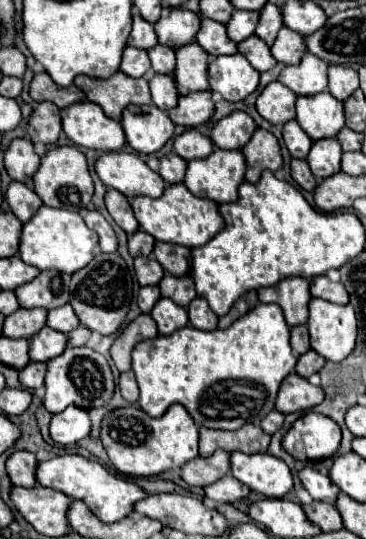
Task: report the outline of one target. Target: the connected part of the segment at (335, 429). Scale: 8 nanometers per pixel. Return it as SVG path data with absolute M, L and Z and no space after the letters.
M315 411L299 415L299 419L285 433L283 449L299 461L319 461L335 455L341 443L341 429L327 415Z

